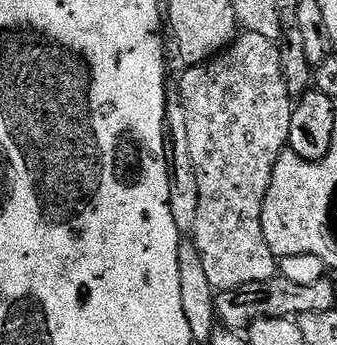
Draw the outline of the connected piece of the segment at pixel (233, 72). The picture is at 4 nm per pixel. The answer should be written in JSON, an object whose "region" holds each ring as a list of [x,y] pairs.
{"region":[[[245,32],[226,51],[184,71],[179,95],[183,110],[187,110],[187,143],[191,145],[191,162],[195,162],[195,178],[199,178],[199,219],[191,239],[199,250],[199,258],[203,258],[203,271],[217,292],[235,290],[251,282],[267,282],[278,275],[279,260],[267,246],[267,238],[263,238],[263,202],[275,162],[279,162],[289,142],[295,103],[283,78],[281,48],[263,38],[263,34]]]}

